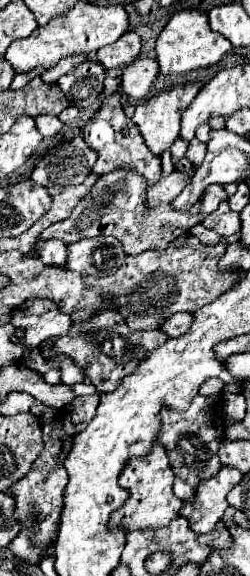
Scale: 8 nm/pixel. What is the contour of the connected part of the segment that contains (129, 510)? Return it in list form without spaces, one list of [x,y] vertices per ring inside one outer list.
[[[156,441],[154,449],[144,459],[138,457],[134,461],[128,461],[128,467],[122,471],[120,485],[130,489],[130,499],[126,501],[126,505],[122,505],[120,511],[112,513],[110,523],[108,523],[110,531],[116,531],[116,529],[122,529],[126,533],[128,531],[150,531],[150,529],[166,527],[170,521],[178,519],[182,501],[174,497],[172,483],[174,483],[174,475],[168,463],[168,455],[162,449],[162,445]]]

